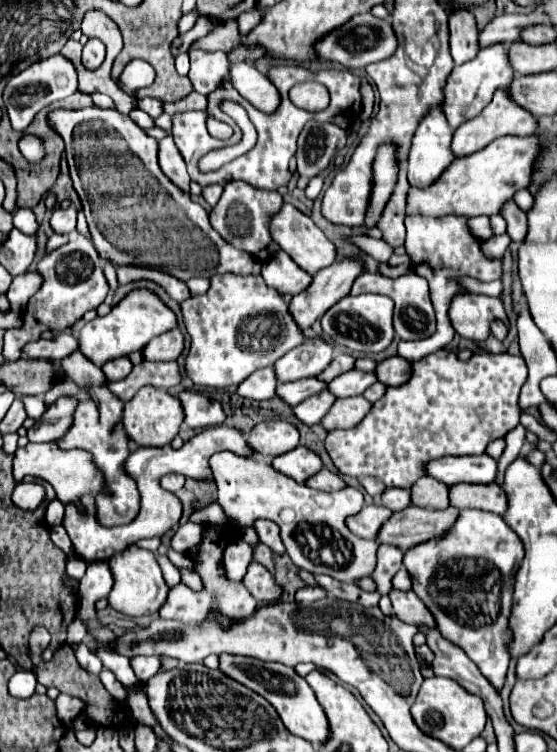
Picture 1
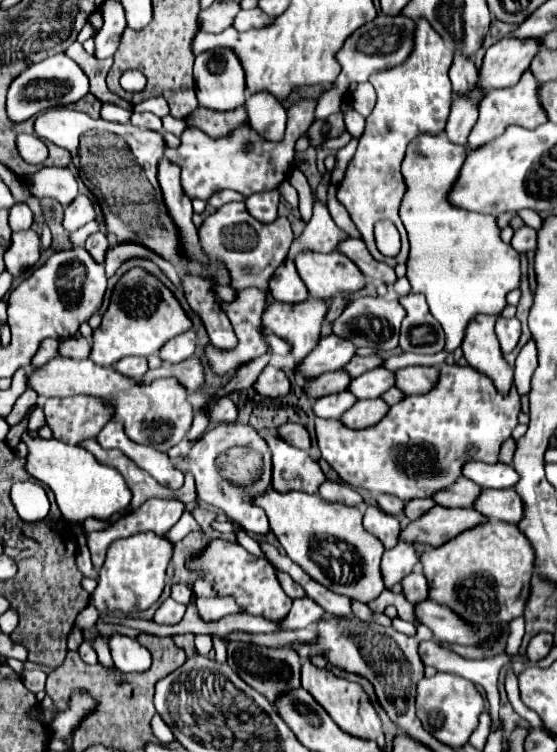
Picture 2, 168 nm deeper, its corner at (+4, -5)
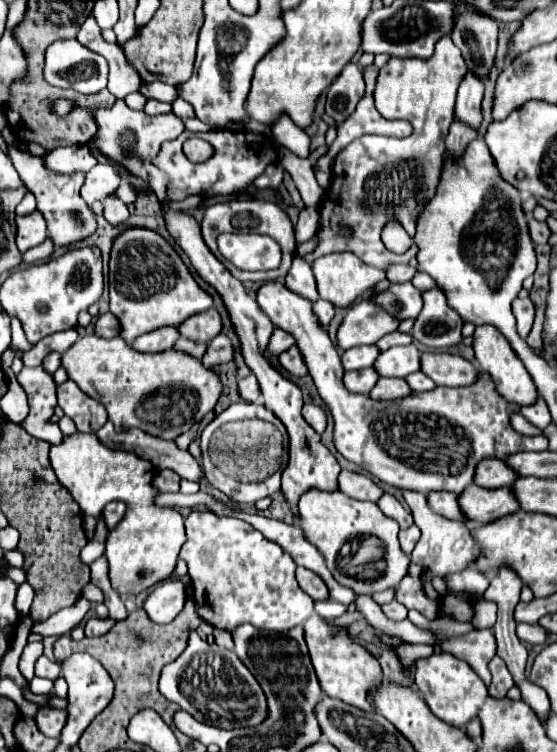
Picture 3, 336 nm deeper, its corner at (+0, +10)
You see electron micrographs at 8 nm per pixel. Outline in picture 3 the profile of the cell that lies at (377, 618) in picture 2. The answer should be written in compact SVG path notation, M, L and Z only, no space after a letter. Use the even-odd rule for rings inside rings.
M391 601L389 605L383 605L383 611L385 611L385 615L387 615L389 619L393 619L393 621L403 621L403 619L407 619L407 609L405 609L403 605L399 605L397 601Z

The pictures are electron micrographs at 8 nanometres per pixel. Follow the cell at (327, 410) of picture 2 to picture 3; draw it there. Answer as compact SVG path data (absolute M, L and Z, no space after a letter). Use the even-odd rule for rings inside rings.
M375 367L359 369L359 371L347 371L345 373L345 385L351 389L351 393L369 393L379 379L379 373Z

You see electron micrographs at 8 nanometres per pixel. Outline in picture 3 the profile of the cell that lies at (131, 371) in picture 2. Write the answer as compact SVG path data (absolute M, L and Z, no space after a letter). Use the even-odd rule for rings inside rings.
M169 325L143 333L141 337L135 339L133 347L139 349L141 353L161 353L163 349L171 349L177 339L179 339L179 329L175 325Z

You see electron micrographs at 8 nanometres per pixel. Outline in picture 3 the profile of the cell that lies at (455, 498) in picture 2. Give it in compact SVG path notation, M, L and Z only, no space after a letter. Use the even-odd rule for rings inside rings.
M487 459L479 463L479 469L475 473L475 485L497 489L513 485L515 479L519 479L519 473L513 471L505 461L501 459Z

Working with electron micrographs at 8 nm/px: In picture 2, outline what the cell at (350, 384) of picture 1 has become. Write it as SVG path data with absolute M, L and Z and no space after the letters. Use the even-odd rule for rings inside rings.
M375 368L371 372L365 372L357 378L351 380L349 384L349 392L361 400L361 398L379 398L383 392L387 392L391 386L395 384L393 380L393 372L385 370L385 368Z

